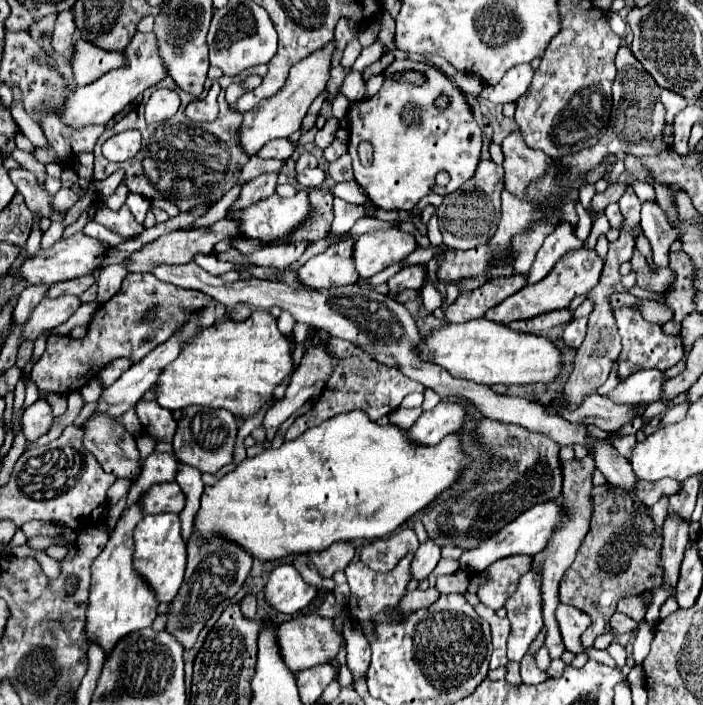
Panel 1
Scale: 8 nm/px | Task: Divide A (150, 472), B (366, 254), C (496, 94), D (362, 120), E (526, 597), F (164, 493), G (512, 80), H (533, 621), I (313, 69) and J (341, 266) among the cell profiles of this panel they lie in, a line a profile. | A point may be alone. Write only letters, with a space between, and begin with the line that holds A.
A
B
C G
D
E H
F
I
J

